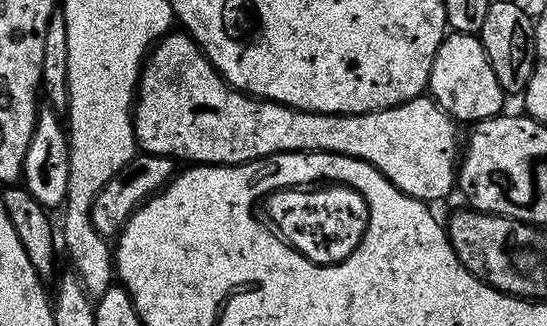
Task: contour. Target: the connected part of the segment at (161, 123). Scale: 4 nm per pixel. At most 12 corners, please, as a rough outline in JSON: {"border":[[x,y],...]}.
{"border":[[179,29],[144,58],[140,152],[191,165],[324,151],[414,199],[457,187],[426,94],[360,115],[228,85]]}

